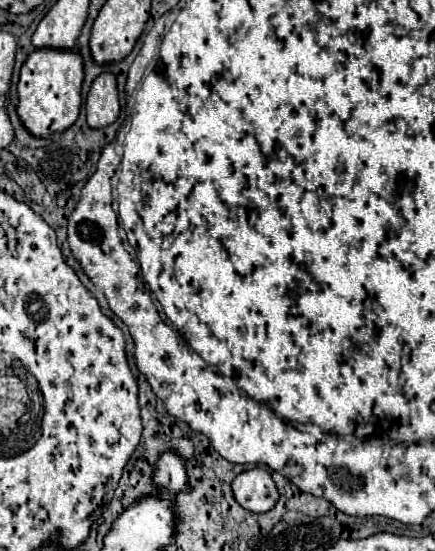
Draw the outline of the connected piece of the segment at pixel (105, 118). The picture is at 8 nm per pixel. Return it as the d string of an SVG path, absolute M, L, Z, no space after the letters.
M100 73L96 77L86 97L86 113L88 113L88 125L94 129L106 127L116 121L120 113L116 75Z

